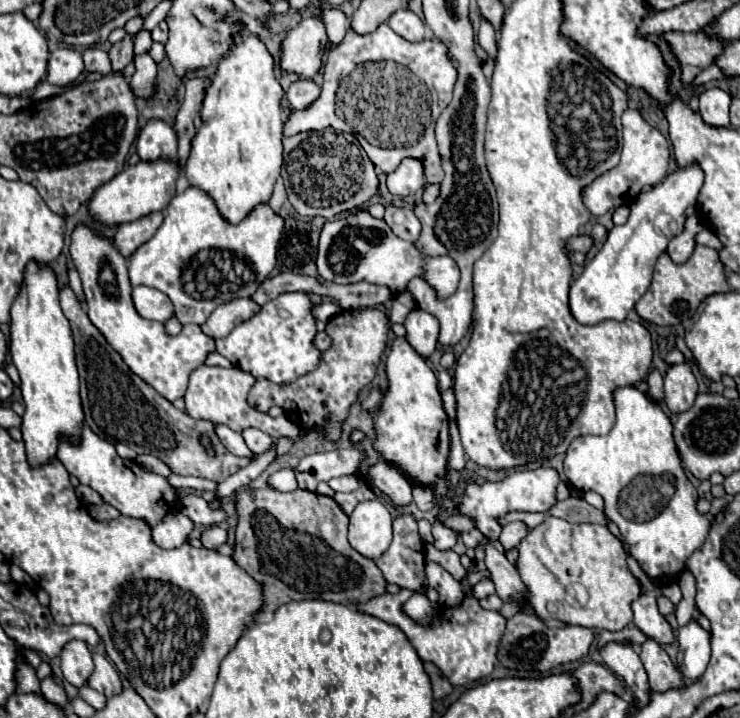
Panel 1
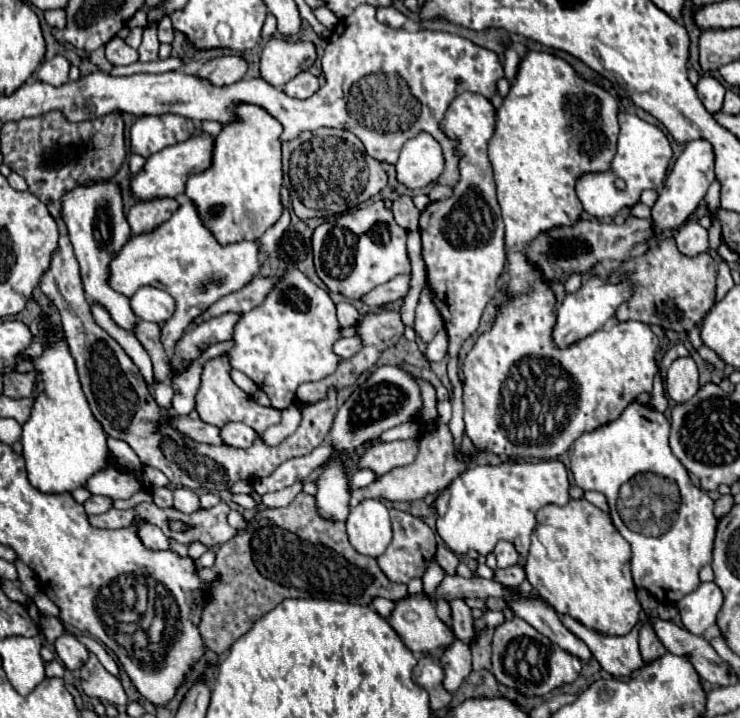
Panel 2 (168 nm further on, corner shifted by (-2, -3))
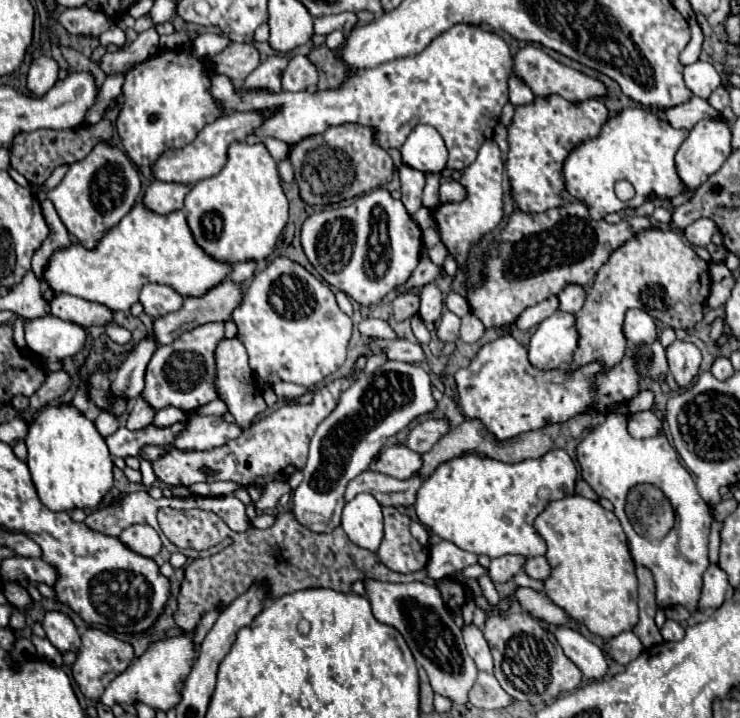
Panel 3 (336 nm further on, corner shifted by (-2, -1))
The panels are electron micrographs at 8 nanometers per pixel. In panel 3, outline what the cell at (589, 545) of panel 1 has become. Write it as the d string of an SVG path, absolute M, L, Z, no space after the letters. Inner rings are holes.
M567 496L551 502L535 520L535 528L547 542L545 556L551 564L551 578L545 580L547 596L601 638L633 630L637 624L635 562L617 516L599 502Z

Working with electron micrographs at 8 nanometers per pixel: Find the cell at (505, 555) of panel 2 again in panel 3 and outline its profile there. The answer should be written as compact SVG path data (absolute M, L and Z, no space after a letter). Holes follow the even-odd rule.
M501 556L501 558L493 558L491 566L489 566L489 576L495 584L505 584L509 582L517 572L523 570L523 556Z

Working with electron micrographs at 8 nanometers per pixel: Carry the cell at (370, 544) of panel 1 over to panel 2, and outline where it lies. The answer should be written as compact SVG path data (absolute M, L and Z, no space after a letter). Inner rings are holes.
M363 500L347 518L347 534L351 546L365 556L377 558L391 542L391 518L381 500Z

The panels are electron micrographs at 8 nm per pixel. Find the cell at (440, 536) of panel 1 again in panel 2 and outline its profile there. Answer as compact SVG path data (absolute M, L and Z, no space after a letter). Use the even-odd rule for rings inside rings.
M559 460L473 466L459 474L435 500L437 534L455 554L467 554L467 550L489 554L499 540L507 540L515 544L521 556L527 556L531 530L537 526L535 514L547 504L565 506L569 502L567 490L567 470Z

